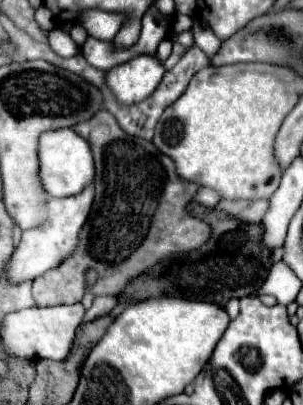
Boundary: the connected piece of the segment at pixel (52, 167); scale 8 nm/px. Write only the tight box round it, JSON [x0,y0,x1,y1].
[39,129,95,197]

